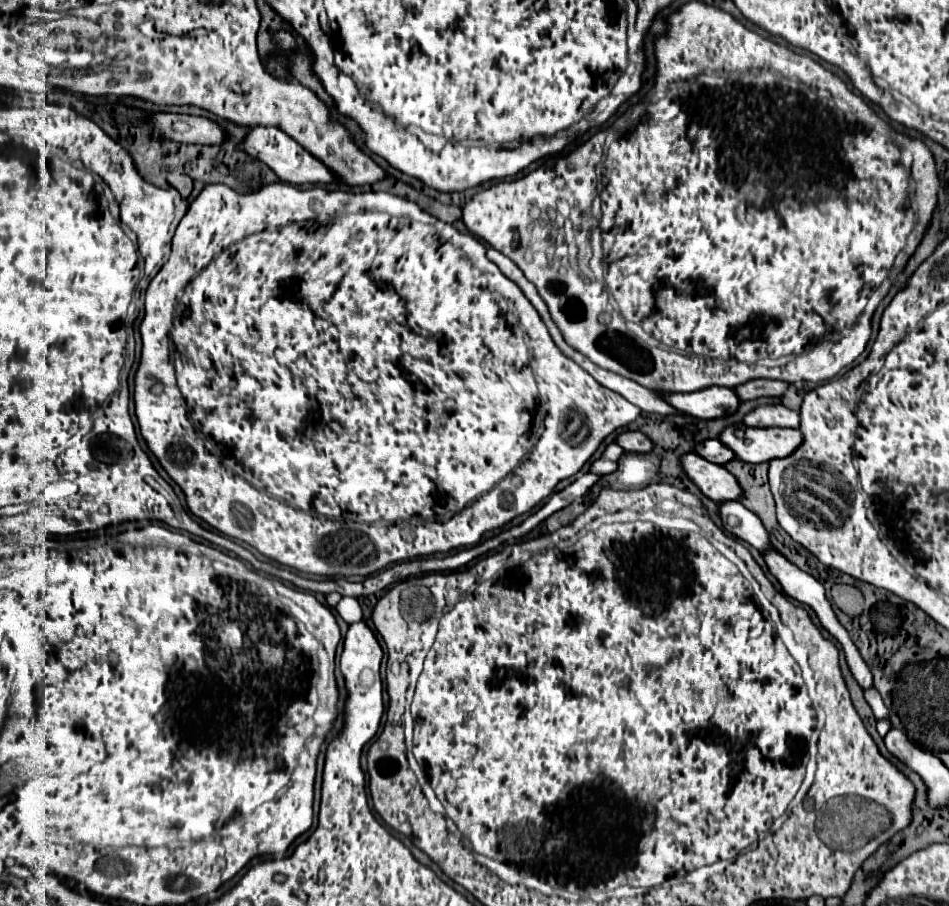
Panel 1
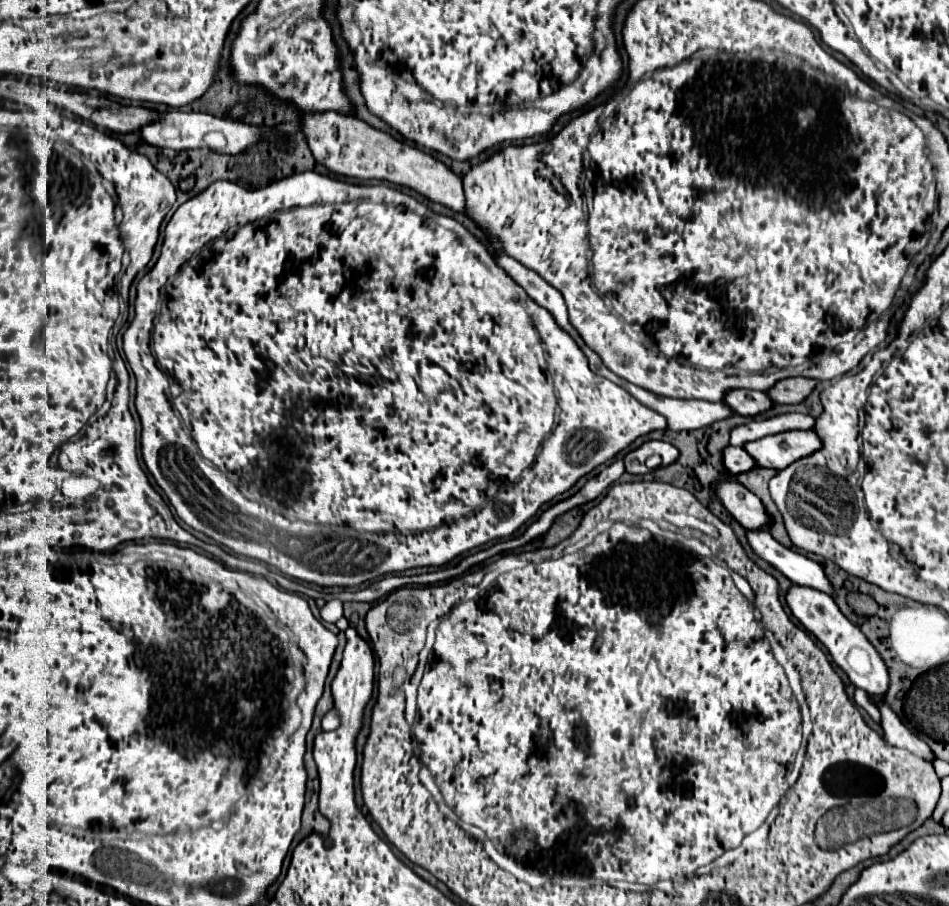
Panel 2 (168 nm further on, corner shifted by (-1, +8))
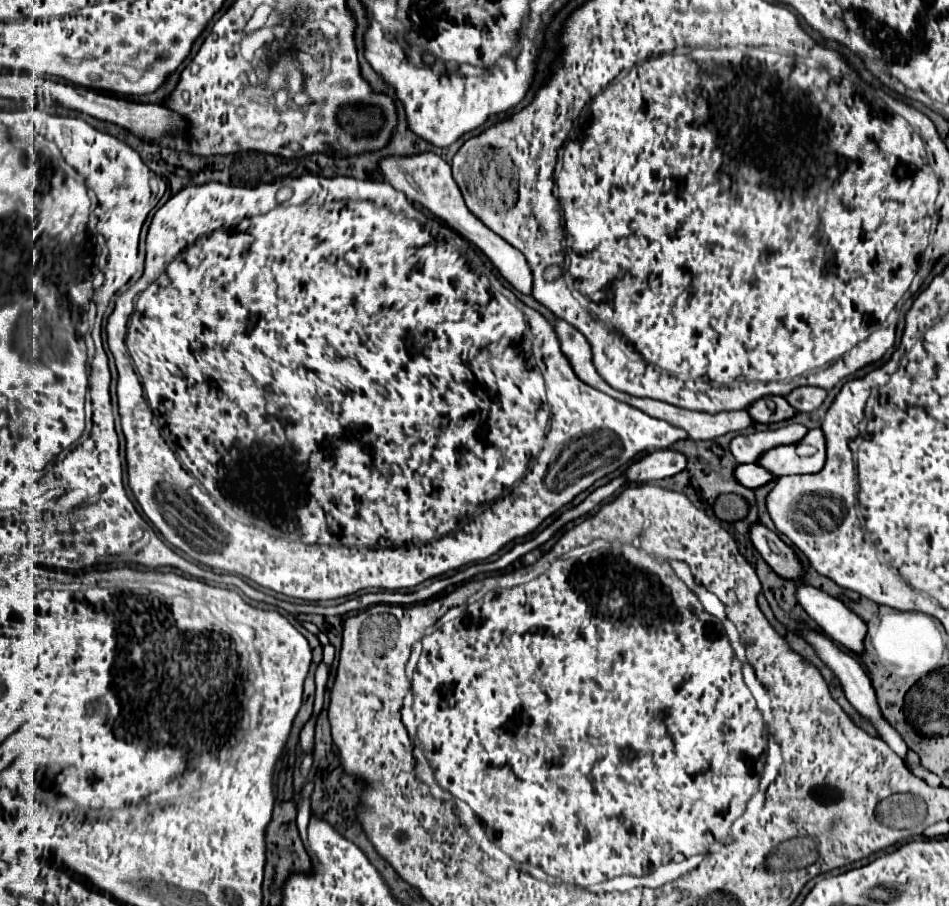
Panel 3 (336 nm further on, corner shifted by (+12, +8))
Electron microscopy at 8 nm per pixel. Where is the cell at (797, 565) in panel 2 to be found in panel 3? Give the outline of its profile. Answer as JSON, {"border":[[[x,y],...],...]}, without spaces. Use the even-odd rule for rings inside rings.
{"border":[[[805,584],[797,586],[797,600],[803,610],[817,622],[817,626],[839,646],[855,656],[865,654],[863,640],[867,634],[867,624],[841,600]]]}

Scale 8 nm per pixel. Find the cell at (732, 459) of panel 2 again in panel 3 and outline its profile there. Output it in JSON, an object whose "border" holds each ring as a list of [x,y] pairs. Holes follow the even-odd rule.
{"border":[[[739,464],[739,466],[735,468],[735,476],[737,476],[737,480],[739,480],[745,488],[751,488],[751,490],[755,490],[755,488],[759,488],[759,486],[765,486],[765,484],[777,480],[773,474],[769,474],[767,470],[763,470],[763,468],[757,466],[757,464]]]}

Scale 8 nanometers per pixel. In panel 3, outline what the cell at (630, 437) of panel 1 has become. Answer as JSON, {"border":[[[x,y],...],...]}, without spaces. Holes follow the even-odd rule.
{"border":[[[655,450],[653,454],[647,454],[643,460],[631,464],[625,476],[631,482],[663,480],[679,474],[681,470],[685,470],[685,466],[687,466],[685,454],[675,450]]]}

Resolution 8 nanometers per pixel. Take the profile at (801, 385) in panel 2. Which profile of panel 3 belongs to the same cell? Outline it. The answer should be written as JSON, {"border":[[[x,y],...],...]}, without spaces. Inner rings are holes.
{"border":[[[803,386],[793,390],[785,400],[799,412],[815,412],[827,398],[827,390],[815,386]]]}

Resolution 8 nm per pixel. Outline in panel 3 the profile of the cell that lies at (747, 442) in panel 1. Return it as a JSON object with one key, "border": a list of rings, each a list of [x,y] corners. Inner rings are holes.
{"border":[[[809,430],[803,442],[793,446],[777,446],[759,458],[759,464],[775,476],[815,474],[825,464],[823,430]]]}

